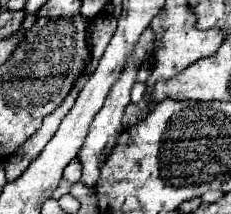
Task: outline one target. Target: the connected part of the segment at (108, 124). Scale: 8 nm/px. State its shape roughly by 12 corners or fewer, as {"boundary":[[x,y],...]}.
{"boundary":[[146,28],[134,58],[94,116],[78,158],[82,180],[96,184],[98,166],[118,142],[138,64],[150,56]]}

